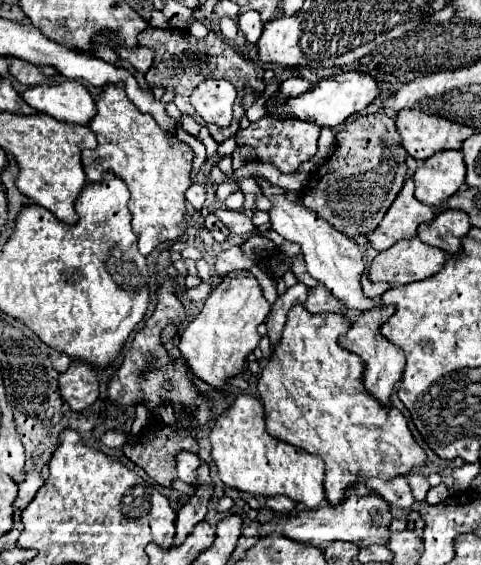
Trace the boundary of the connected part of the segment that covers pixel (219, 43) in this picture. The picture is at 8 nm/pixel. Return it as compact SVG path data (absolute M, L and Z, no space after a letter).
M145 28L141 34L139 34L139 46L147 46L155 52L155 58L153 58L153 64L149 68L149 72L145 74L147 82L151 86L159 86L163 88L165 92L173 92L175 98L173 98L173 104L179 108L181 114L187 114L191 116L198 123L200 123L200 117L195 115L195 110L191 104L189 104L189 96L191 96L193 89L197 88L197 84L201 84L203 80L209 80L209 78L227 78L231 80L231 84L237 88L237 100L233 105L233 120L229 129L233 130L220 130L220 127L216 125L204 124L211 135L211 137L217 142L223 141L234 137L239 128L239 121L245 116L245 108L243 108L243 96L245 96L245 88L253 88L253 94L255 96L261 96L263 90L265 90L265 82L263 82L263 74L265 74L265 68L259 66L257 62L253 60L247 60L243 58L241 54L237 54L217 32L209 32L203 40L191 36L187 30L179 30L179 28Z

